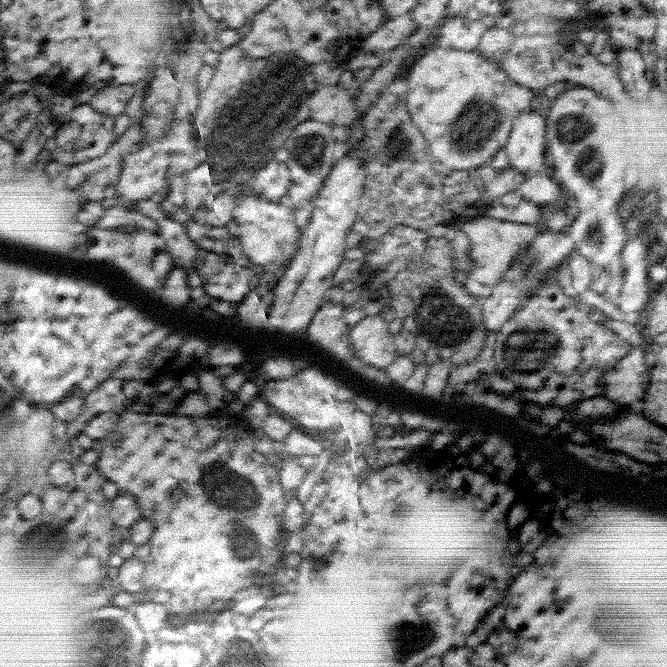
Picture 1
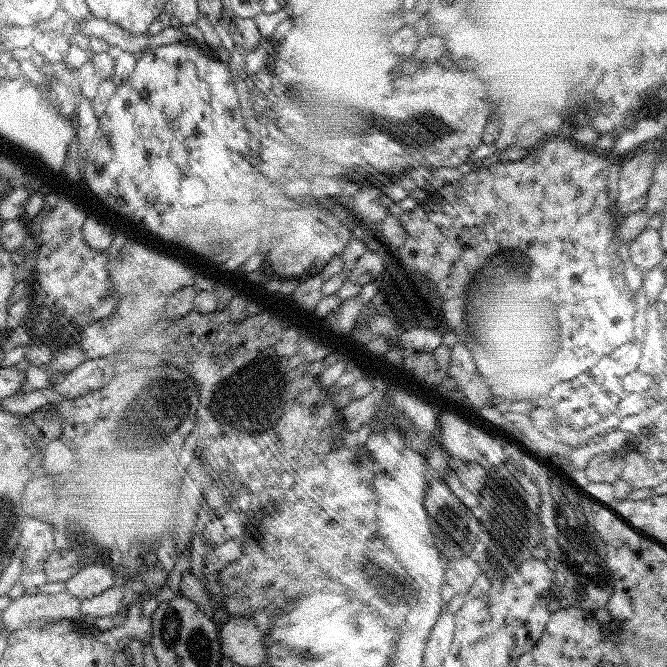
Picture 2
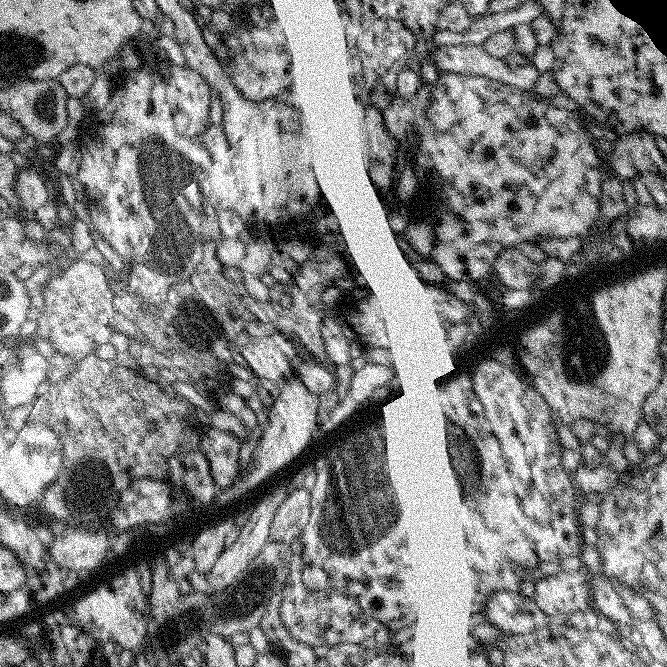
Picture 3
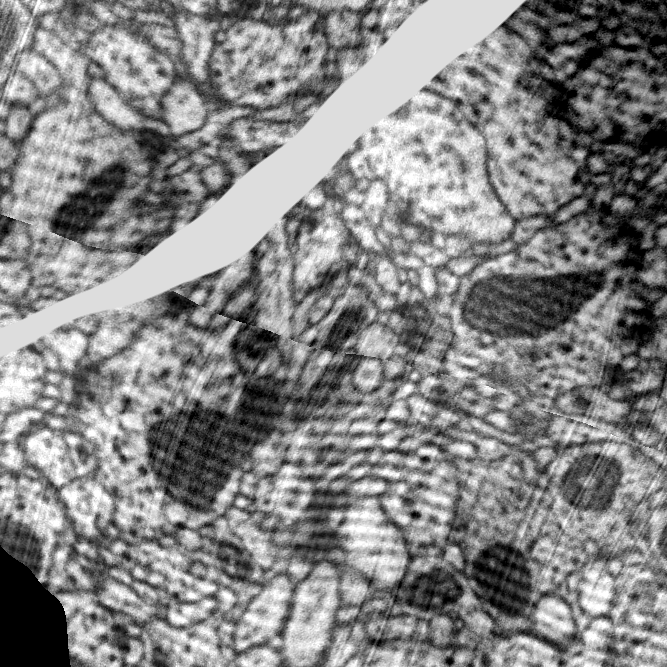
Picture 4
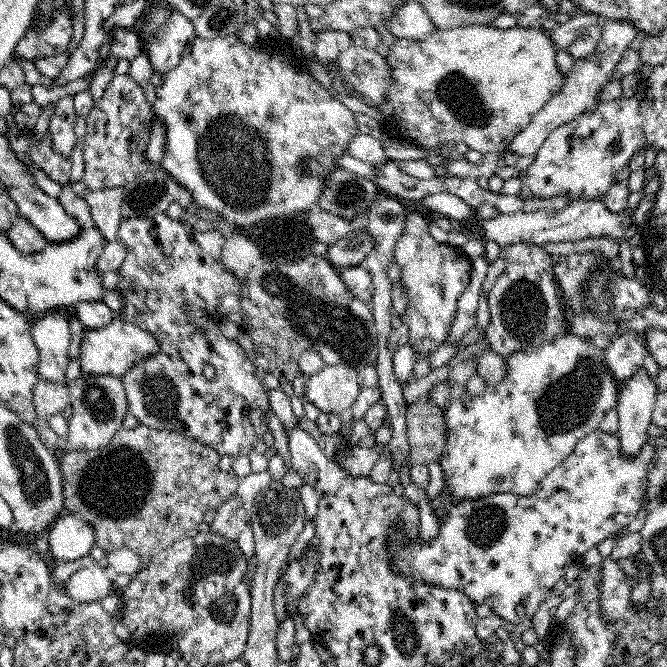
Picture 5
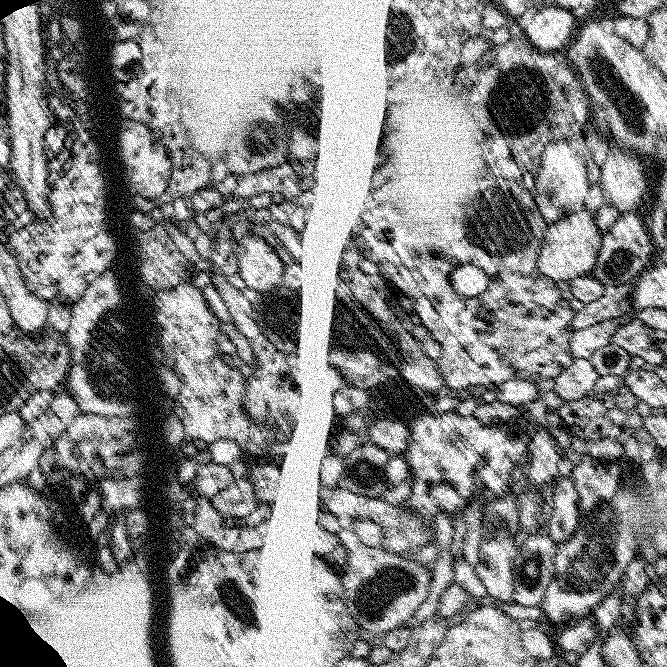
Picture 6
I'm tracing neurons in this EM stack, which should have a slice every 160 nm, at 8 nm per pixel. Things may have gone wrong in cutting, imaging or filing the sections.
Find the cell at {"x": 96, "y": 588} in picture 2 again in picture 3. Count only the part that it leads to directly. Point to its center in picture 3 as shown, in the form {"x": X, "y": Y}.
{"x": 30, "y": 186}

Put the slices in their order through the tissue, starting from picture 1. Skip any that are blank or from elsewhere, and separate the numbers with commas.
1, 2, 3, 4, 5, 6

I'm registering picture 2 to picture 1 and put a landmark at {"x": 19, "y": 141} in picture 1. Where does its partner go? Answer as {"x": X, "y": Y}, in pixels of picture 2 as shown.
{"x": 663, "y": 433}

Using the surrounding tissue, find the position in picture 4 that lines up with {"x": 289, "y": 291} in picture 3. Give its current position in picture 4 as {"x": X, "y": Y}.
{"x": 385, "y": 263}

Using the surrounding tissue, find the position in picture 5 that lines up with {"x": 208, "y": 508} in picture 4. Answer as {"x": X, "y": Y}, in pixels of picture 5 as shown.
{"x": 180, "y": 182}

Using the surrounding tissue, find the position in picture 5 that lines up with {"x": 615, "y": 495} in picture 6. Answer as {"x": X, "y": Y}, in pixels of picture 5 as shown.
{"x": 135, "y": 59}

